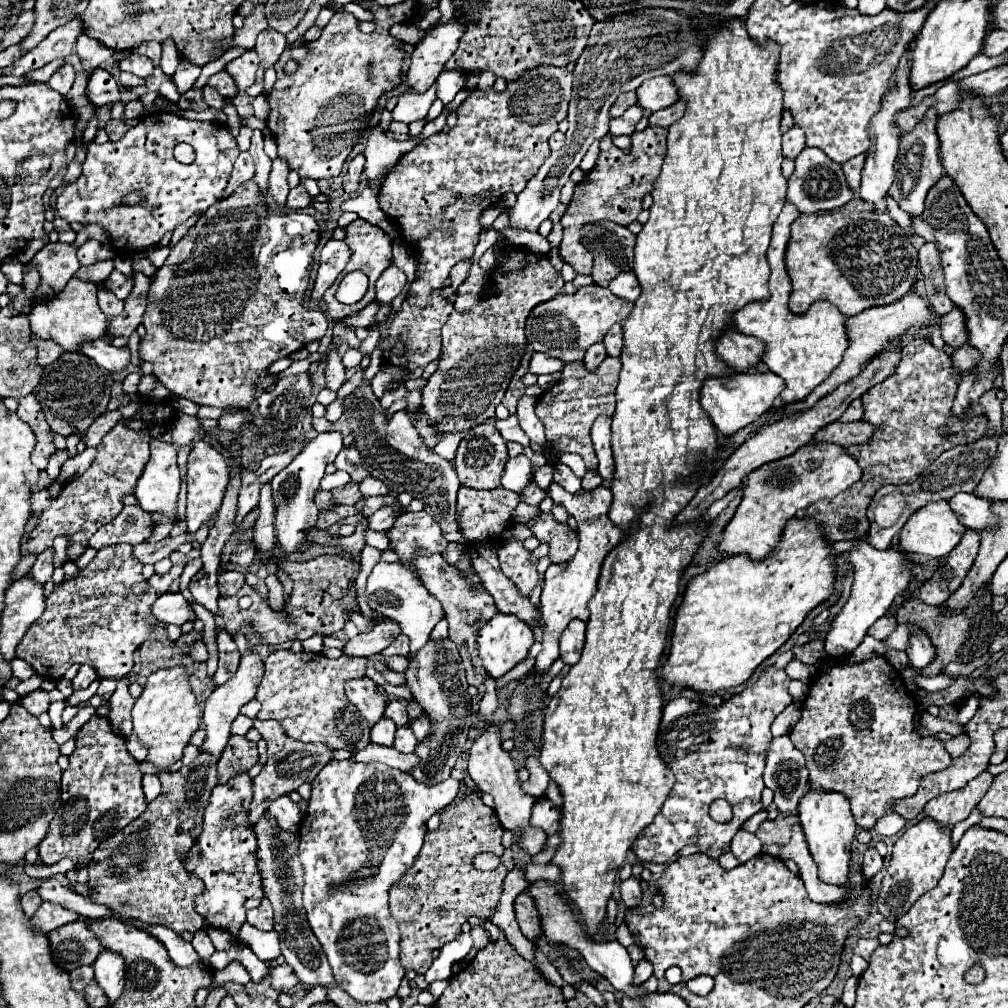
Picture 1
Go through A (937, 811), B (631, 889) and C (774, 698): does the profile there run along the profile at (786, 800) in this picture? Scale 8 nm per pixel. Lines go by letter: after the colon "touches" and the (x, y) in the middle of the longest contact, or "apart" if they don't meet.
A: apart
B: apart
C: touches (764, 762)

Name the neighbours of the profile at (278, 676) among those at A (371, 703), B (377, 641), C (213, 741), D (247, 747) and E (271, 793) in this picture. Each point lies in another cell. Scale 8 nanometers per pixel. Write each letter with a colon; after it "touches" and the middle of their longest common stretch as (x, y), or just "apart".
A: touches (354, 704)
B: touches (354, 656)
C: touches (260, 679)
D: apart
E: touches (294, 738)

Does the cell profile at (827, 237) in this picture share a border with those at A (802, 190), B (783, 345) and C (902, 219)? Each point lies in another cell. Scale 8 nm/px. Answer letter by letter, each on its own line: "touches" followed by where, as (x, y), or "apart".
A: touches (819, 211)
B: touches (791, 285)
C: touches (897, 222)

